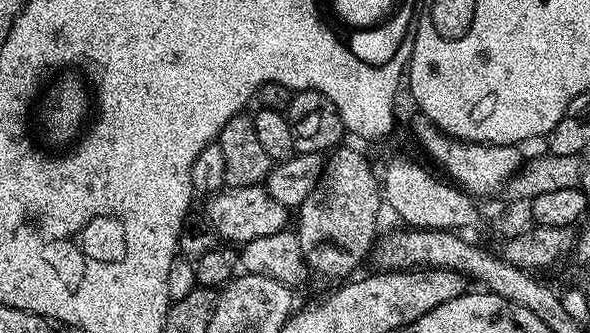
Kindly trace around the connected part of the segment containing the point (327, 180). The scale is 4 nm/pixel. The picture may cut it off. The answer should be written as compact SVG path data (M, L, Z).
M336 148L326 158L319 184L313 191L309 191L309 195L300 203L297 210L297 232L308 270L312 274L320 273L331 281L336 280L335 282L350 278L354 274L351 272L366 257L368 260L380 232L380 178L357 150L343 148Z

